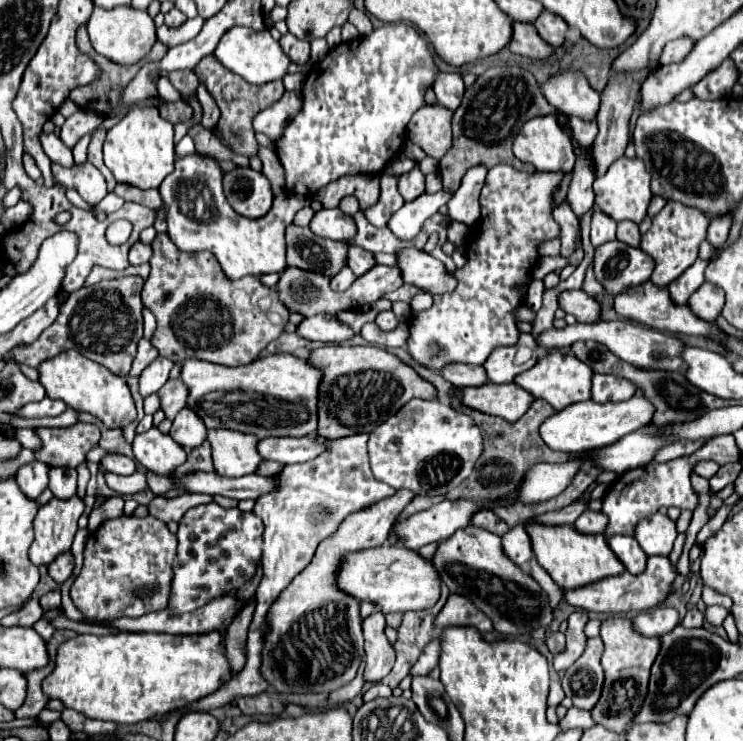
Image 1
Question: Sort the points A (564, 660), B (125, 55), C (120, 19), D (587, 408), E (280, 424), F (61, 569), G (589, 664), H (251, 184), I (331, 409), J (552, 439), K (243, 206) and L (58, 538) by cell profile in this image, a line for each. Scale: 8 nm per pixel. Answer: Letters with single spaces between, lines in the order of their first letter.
A
B C
D J
E
F
G
H K
I
L

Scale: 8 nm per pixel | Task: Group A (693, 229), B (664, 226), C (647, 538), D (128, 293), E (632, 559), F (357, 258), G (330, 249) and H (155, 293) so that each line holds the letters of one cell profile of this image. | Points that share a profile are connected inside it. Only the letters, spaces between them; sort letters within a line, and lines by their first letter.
A B
C
D
E
F
G
H

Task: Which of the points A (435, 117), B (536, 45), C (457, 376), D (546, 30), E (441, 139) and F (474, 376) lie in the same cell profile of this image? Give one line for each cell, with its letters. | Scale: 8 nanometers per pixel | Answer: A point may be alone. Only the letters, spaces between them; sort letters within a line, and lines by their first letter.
A E
B
C F
D

